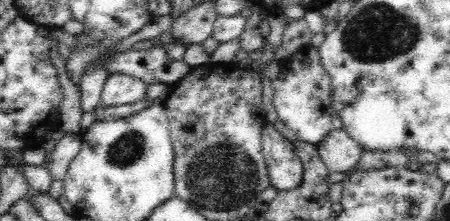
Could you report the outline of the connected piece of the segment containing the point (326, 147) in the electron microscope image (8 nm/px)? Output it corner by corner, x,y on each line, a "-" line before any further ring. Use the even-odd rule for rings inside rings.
338,124
320,143
316,144
316,150
326,170
332,173
342,173
350,168
355,169
363,153
363,148

